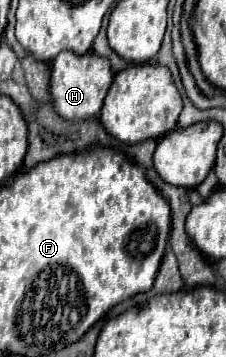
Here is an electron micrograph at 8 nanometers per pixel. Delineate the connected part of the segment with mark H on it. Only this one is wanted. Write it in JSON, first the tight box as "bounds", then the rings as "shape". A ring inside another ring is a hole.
{"bounds":[50,50,112,120],"shape":[[[70,50],[60,52],[52,64],[50,64],[50,100],[54,104],[54,110],[64,120],[88,120],[96,118],[100,114],[102,102],[106,98],[106,92],[112,84],[112,70],[110,62],[102,56],[96,56],[94,52],[88,54],[74,54]]]}

